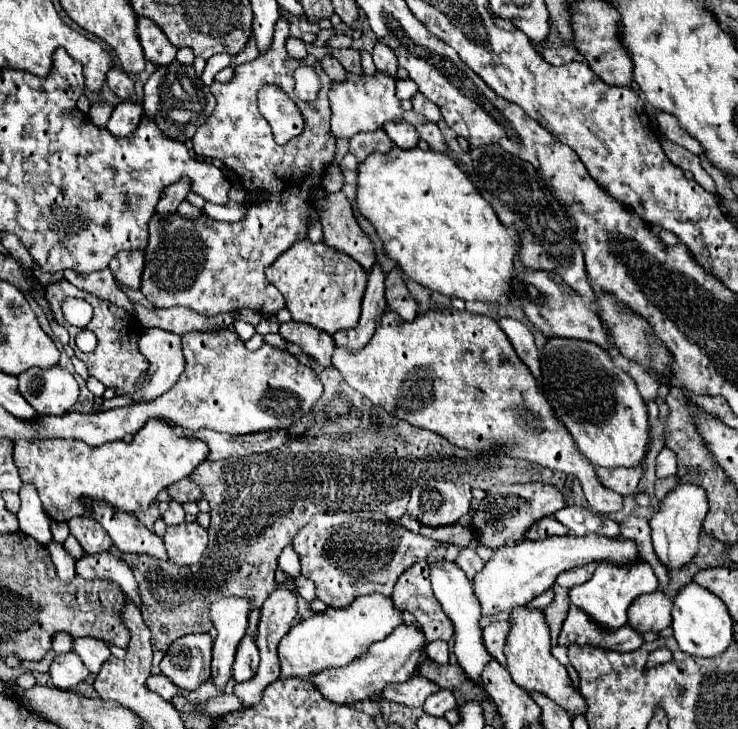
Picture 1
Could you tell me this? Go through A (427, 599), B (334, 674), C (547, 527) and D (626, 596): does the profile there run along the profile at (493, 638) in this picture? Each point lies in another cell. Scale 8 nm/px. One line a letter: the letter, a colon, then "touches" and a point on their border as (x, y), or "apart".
A: apart
B: apart
C: apart
D: apart

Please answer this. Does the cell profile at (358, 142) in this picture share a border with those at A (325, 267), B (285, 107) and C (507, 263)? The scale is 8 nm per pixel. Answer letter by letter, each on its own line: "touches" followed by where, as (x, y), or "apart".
A: apart
B: apart
C: touches (377, 152)

